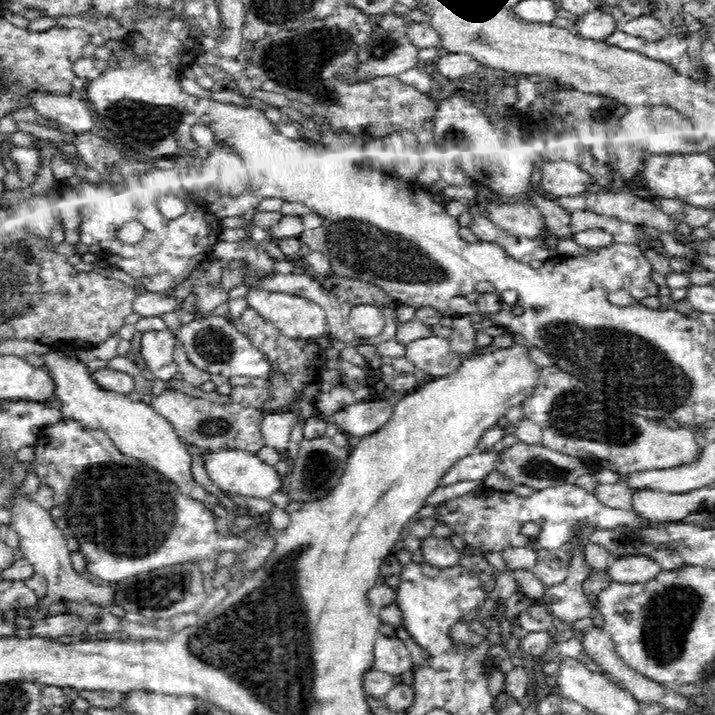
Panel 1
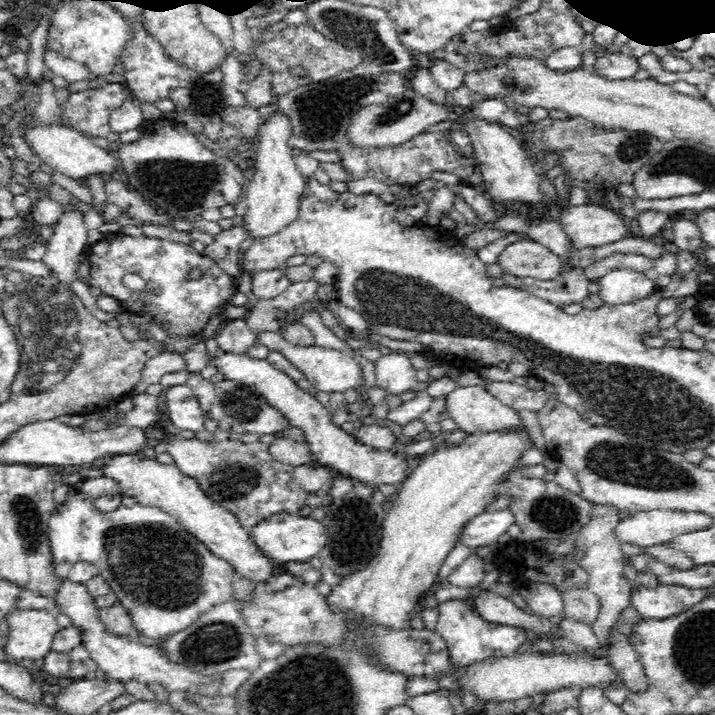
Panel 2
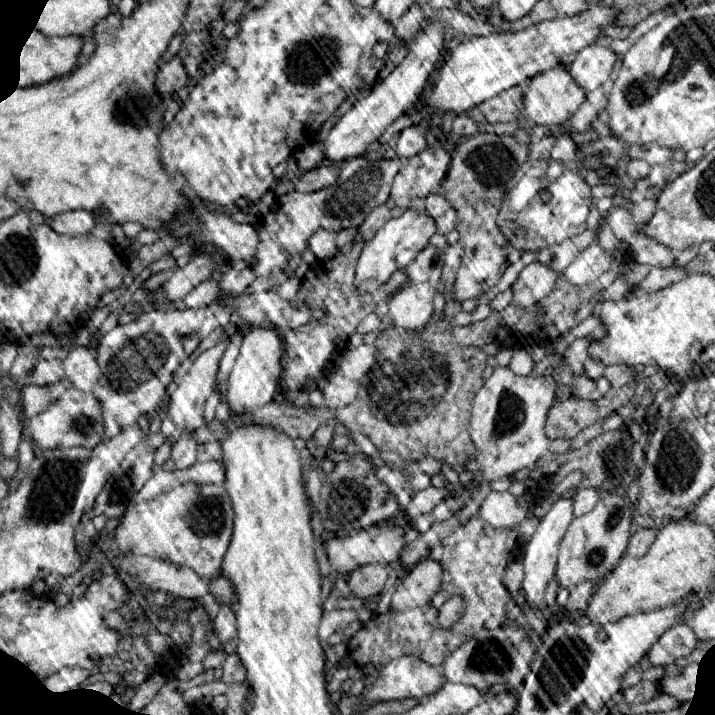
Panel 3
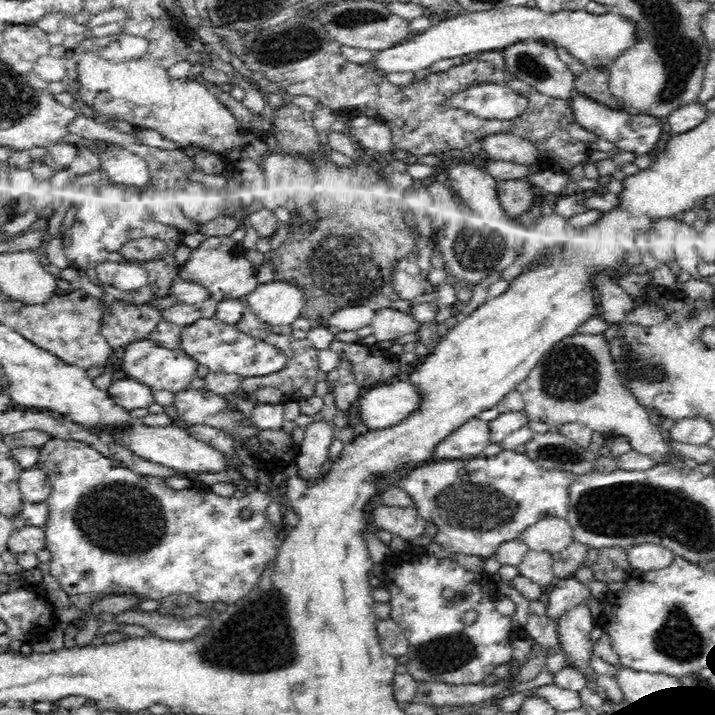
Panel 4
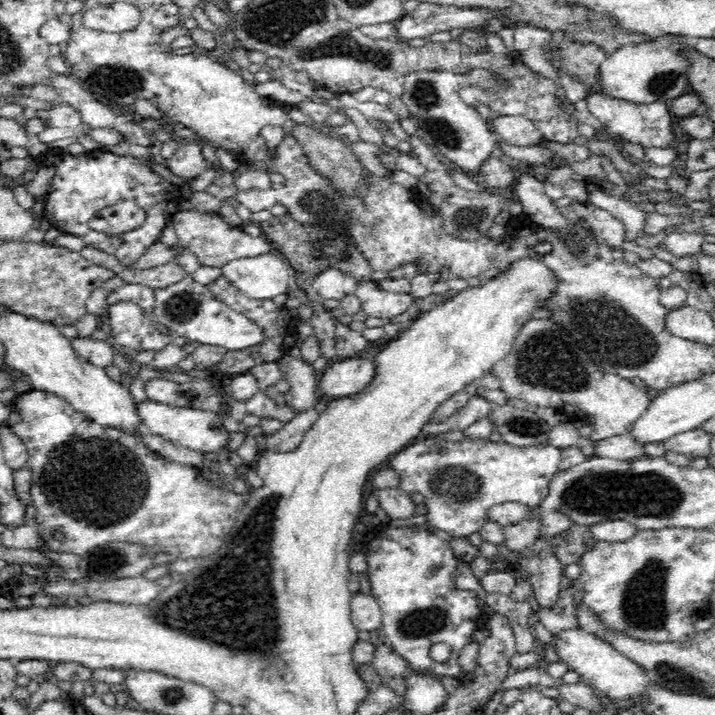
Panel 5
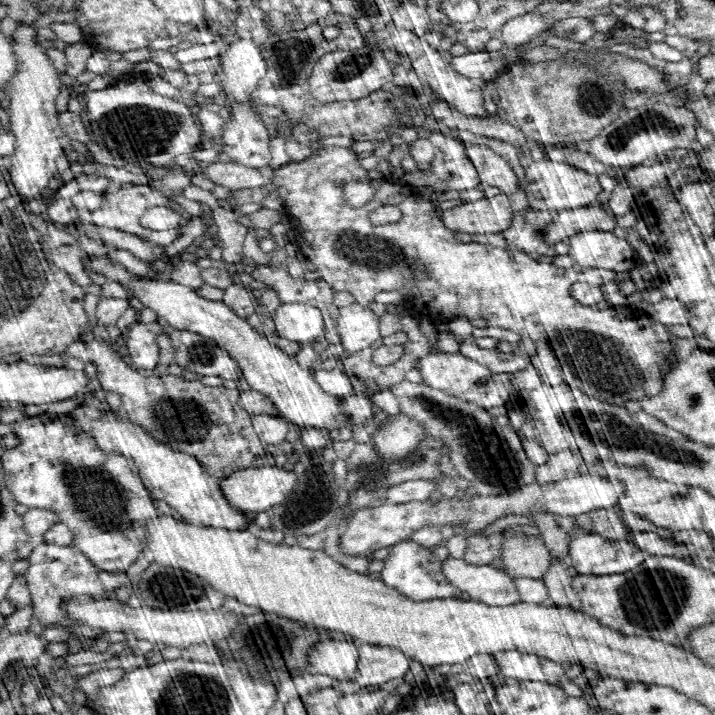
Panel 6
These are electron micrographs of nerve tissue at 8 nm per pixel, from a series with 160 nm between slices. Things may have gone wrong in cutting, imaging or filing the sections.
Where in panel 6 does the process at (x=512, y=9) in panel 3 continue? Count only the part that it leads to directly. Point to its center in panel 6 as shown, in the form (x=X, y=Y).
(x=21, y=382)

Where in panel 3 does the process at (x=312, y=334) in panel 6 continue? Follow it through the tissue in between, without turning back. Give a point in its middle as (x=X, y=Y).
(x=411, y=308)

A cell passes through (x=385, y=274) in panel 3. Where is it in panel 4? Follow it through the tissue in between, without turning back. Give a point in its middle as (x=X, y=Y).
(x=223, y=347)

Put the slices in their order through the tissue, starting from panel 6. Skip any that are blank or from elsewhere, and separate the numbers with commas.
6, 2, 1, 5, 4, 3

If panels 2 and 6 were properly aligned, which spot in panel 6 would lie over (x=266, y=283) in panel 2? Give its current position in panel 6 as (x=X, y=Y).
(x=231, y=229)

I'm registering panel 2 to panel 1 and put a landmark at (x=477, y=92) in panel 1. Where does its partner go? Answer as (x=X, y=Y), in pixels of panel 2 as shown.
(x=513, y=136)

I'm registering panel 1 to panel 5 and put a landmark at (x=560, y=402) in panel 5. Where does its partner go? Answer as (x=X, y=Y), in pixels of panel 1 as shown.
(x=594, y=447)

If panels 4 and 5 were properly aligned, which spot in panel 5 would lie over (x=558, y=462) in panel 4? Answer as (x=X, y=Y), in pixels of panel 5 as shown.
(x=537, y=439)

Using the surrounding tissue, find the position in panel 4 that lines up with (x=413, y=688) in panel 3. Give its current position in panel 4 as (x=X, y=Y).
(x=589, y=95)

